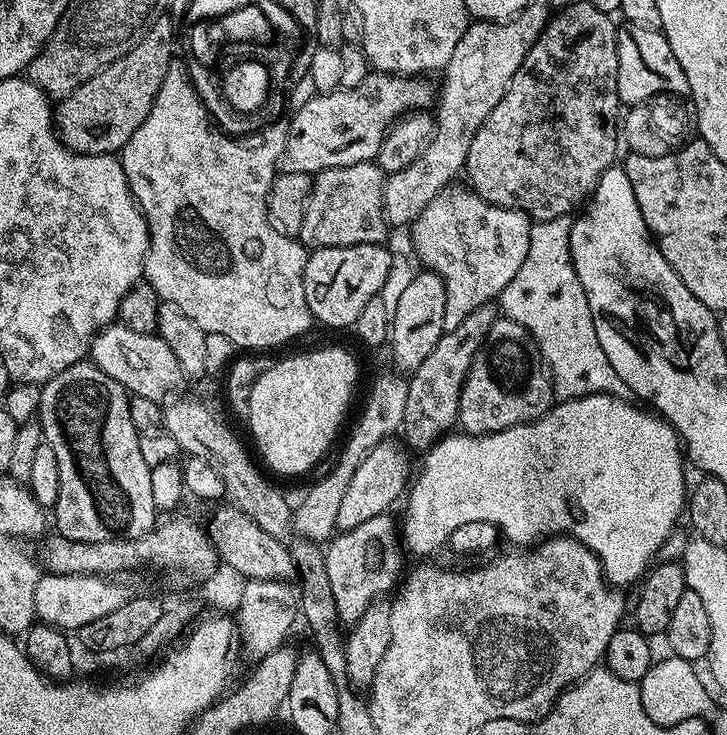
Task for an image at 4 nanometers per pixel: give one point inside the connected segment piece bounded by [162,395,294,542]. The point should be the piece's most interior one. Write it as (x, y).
(198, 431)

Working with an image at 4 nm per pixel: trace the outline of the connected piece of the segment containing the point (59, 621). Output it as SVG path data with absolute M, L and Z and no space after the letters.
M44 574L34 590L34 610L39 623L48 624L61 630L78 630L86 622L106 618L118 606L131 600L134 592L123 584L123 579L106 576L87 576L86 574Z

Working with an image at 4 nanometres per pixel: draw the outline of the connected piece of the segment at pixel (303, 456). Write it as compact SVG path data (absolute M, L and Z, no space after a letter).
M316 348L273 363L254 382L246 417L259 459L280 476L308 472L328 452L356 388L356 360L344 348Z

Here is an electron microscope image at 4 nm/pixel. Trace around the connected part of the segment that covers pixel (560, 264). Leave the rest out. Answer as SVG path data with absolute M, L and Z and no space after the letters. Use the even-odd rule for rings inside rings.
M567 216L533 223L526 262L522 262L518 274L510 278L510 286L502 290L498 308L507 319L518 322L529 337L532 335L535 351L552 377L552 391L560 400L599 392L627 397L628 387L618 378L614 366L610 366L610 358L602 354L598 334L594 334L594 318L570 254L571 229L572 220Z

